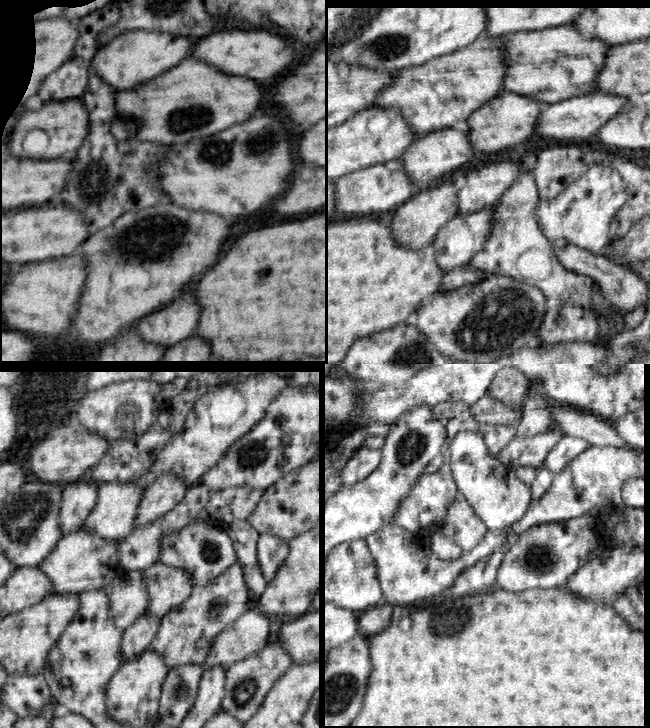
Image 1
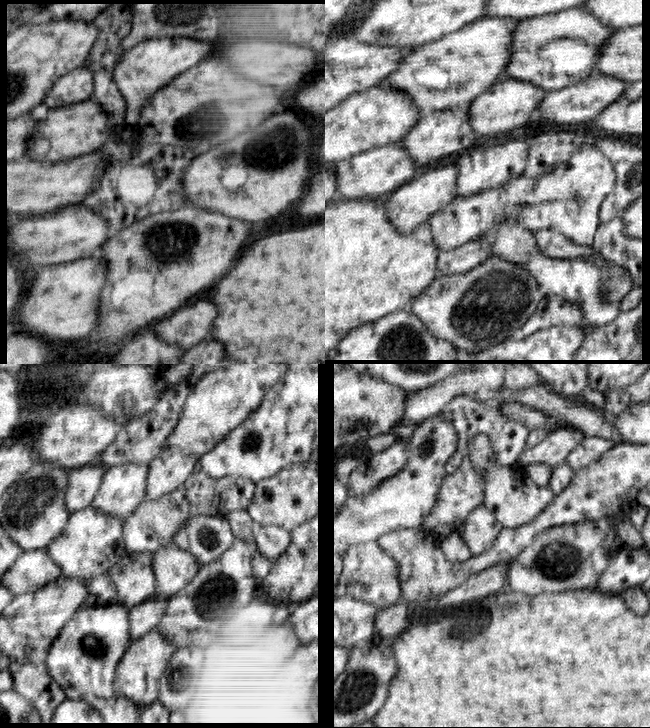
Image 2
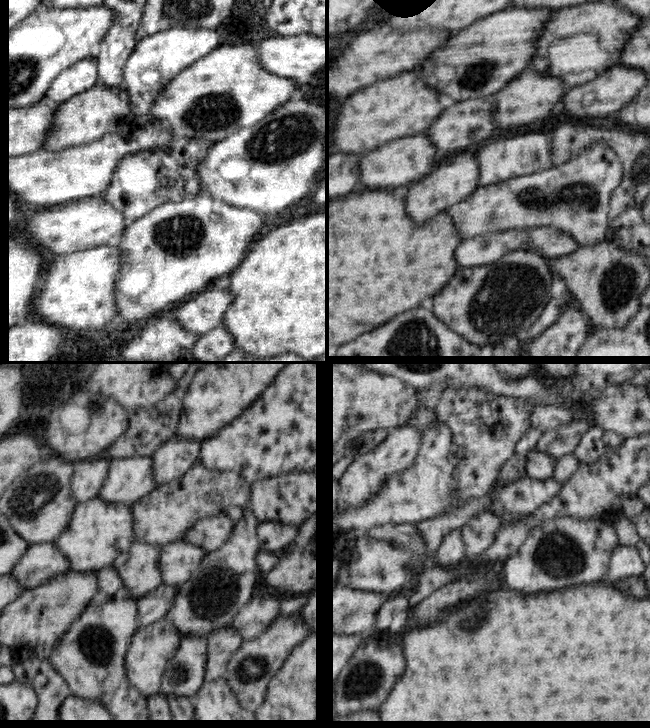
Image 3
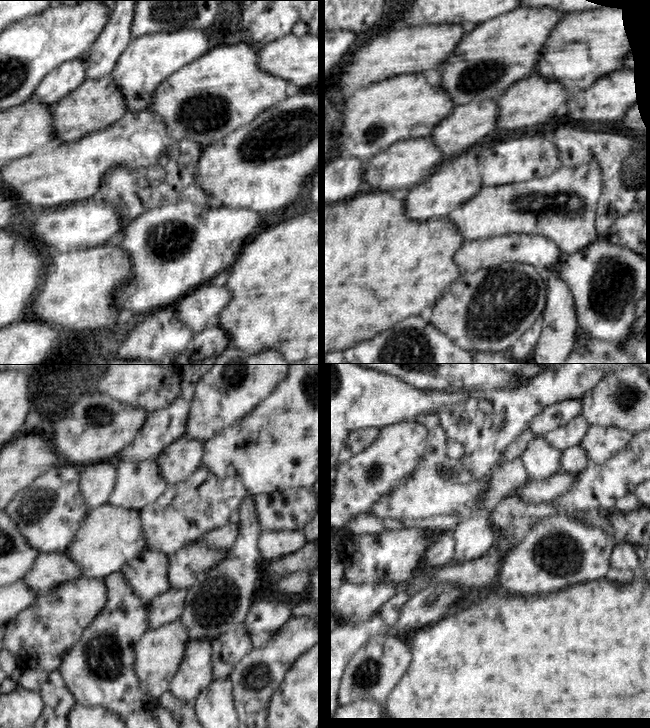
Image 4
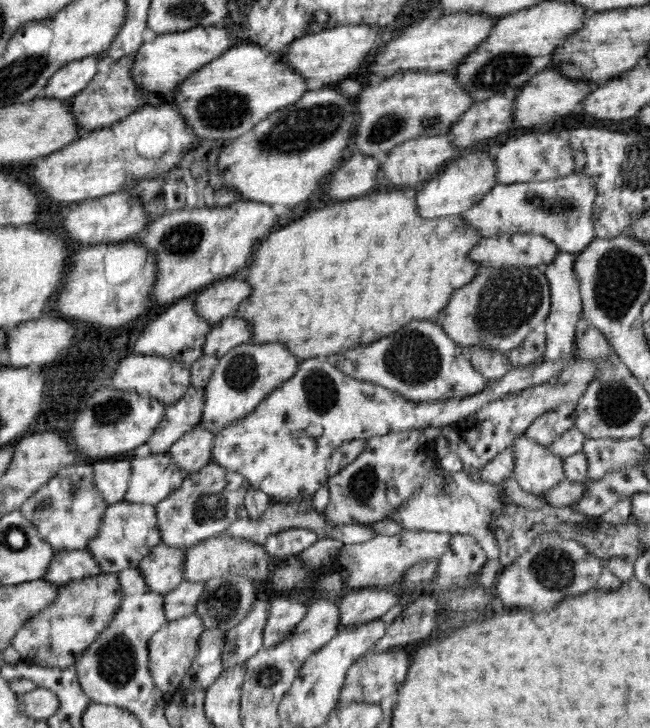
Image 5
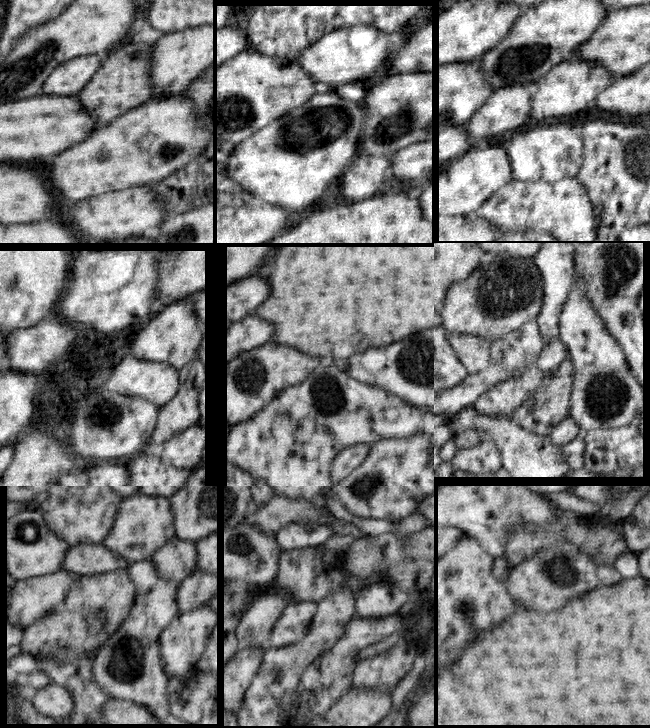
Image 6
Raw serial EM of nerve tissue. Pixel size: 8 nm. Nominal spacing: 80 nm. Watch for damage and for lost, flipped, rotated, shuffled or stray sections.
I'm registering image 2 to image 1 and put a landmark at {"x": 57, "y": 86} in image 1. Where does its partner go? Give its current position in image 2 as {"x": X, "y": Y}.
{"x": 63, "y": 94}

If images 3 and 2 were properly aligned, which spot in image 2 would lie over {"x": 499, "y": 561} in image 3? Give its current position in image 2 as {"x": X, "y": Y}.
{"x": 500, "y": 567}

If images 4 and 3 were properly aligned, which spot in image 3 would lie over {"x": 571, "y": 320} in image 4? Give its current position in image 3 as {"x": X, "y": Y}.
{"x": 578, "y": 312}

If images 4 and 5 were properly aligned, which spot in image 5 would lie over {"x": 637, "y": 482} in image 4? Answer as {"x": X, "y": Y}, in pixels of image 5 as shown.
{"x": 631, "y": 493}

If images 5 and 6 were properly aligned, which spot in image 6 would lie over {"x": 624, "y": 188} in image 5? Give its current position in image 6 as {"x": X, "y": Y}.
{"x": 629, "y": 186}

